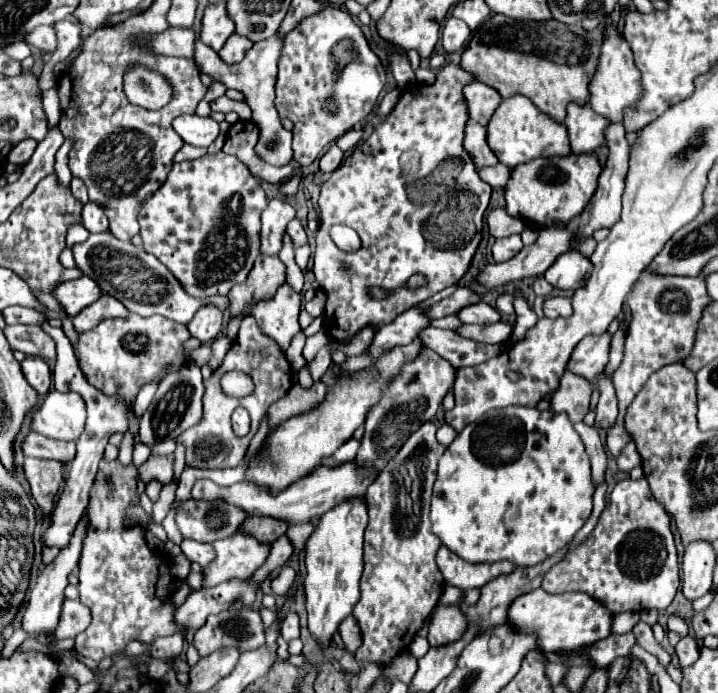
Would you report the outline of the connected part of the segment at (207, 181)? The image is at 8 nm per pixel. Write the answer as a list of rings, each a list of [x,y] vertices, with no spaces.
[[[216,152],[174,164],[162,188],[140,208],[138,222],[144,238],[144,250],[160,258],[160,262],[166,264],[172,274],[176,274],[188,294],[198,298],[228,294],[234,284],[244,282],[254,266],[256,256],[260,254],[260,214],[266,204],[268,198],[260,180],[256,180],[248,166],[244,166],[244,162],[240,162],[236,156]]]

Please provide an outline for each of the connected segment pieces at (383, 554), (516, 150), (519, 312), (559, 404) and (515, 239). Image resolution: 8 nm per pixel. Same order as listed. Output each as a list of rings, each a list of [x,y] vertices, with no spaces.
[[[424,422],[366,490],[370,522],[364,532],[360,600],[352,612],[362,632],[362,646],[356,650],[358,662],[374,660],[388,664],[402,654],[438,604],[444,588],[442,574],[436,566],[440,540],[430,532],[428,514],[436,464],[444,450],[436,440],[436,424]]]
[[[514,96],[514,98],[504,100],[498,106],[498,110],[494,112],[486,130],[488,130],[488,146],[492,146],[492,152],[508,168],[530,162],[538,156],[552,158],[552,156],[568,156],[572,152],[570,142],[568,142],[568,134],[566,134],[566,126],[552,120],[544,112],[540,112],[524,96]]]
[[[516,296],[514,298],[514,312],[516,312],[516,324],[514,324],[514,338],[518,338],[518,342],[524,338],[526,330],[530,330],[536,324],[536,314],[534,310],[528,306],[528,300],[524,296]]]
[[[564,372],[560,386],[550,396],[552,412],[566,412],[570,422],[580,422],[590,408],[592,384],[572,372]]]
[[[508,236],[508,238],[500,238],[494,242],[494,248],[492,248],[492,256],[496,262],[506,262],[510,260],[516,252],[522,250],[522,240],[520,236]]]

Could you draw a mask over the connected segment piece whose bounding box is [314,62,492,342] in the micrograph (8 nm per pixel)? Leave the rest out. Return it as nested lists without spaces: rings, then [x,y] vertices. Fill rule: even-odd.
[[[448,62],[448,64],[444,64],[444,66],[436,72],[436,82],[434,82],[434,84],[418,84],[418,82],[412,82],[408,88],[402,90],[400,100],[398,100],[398,104],[394,106],[394,110],[376,126],[376,130],[370,134],[370,138],[364,140],[362,144],[358,144],[358,146],[352,150],[352,154],[346,156],[346,158],[342,160],[342,164],[330,174],[328,182],[324,182],[324,184],[320,186],[320,216],[322,216],[322,224],[320,224],[320,230],[316,232],[314,276],[316,276],[318,284],[322,286],[322,290],[324,290],[326,296],[328,296],[326,310],[324,310],[324,318],[326,318],[324,328],[326,328],[326,332],[328,332],[330,338],[340,340],[340,342],[346,342],[346,340],[350,340],[356,332],[360,332],[360,330],[362,330],[364,326],[368,326],[368,324],[374,326],[374,328],[380,328],[382,324],[392,322],[400,312],[416,306],[418,302],[434,296],[434,294],[440,292],[440,290],[456,284],[456,282],[466,274],[466,270],[468,270],[468,266],[470,266],[470,260],[472,260],[472,256],[474,256],[474,252],[476,252],[476,248],[478,248],[478,244],[480,244],[480,238],[482,238],[482,216],[484,216],[484,212],[486,212],[486,208],[488,208],[490,192],[492,192],[492,188],[478,176],[476,166],[474,166],[470,154],[464,150],[464,144],[462,144],[462,142],[464,142],[464,126],[466,126],[466,122],[468,122],[468,110],[466,108],[464,94],[462,94],[462,88],[464,88],[468,82],[474,82],[474,80],[476,80],[476,78],[474,78],[472,74],[468,74],[460,64]],[[334,224],[346,224],[346,226],[350,226],[352,230],[356,230],[356,234],[360,236],[360,242],[362,242],[356,252],[344,252],[344,250],[334,248],[334,242],[332,242],[332,238],[330,238],[330,226],[334,226]],[[434,226],[440,228],[440,238],[430,238],[430,228],[434,228]],[[344,262],[350,266],[350,270],[344,270],[344,268],[342,268]],[[412,274],[424,274],[424,276],[428,278],[428,286],[424,286],[424,290],[406,290],[404,284],[408,282],[408,278],[410,278]],[[374,286],[386,288],[386,290],[390,290],[392,294],[390,294],[386,300],[374,302],[374,300],[368,296],[368,290],[374,288]]]

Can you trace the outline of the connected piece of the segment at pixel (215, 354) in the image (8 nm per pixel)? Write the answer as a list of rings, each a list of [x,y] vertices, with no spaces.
[[[226,310],[226,312],[223,313],[223,328],[219,334],[222,338],[218,338],[218,340],[214,340],[214,342],[212,342],[212,358],[210,358],[210,362],[208,362],[208,364],[210,364],[210,368],[214,368],[214,370],[222,364],[222,360],[224,360],[224,356],[226,356],[228,348],[230,348],[230,340],[226,338],[229,319],[230,312],[229,310]]]

